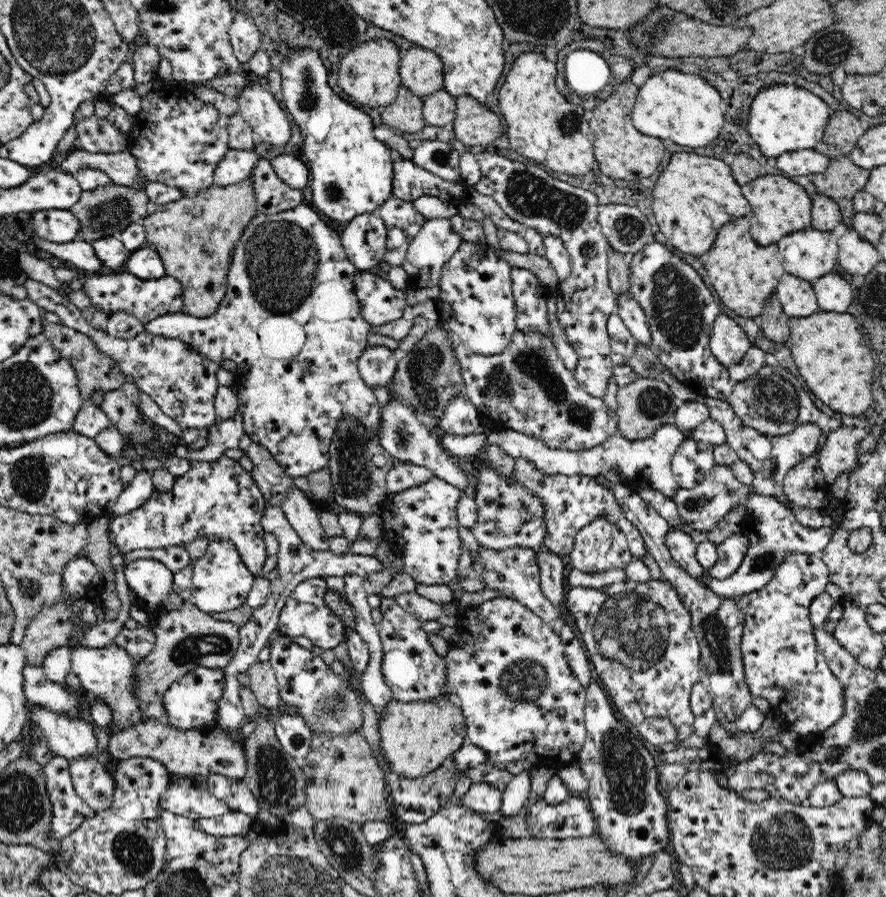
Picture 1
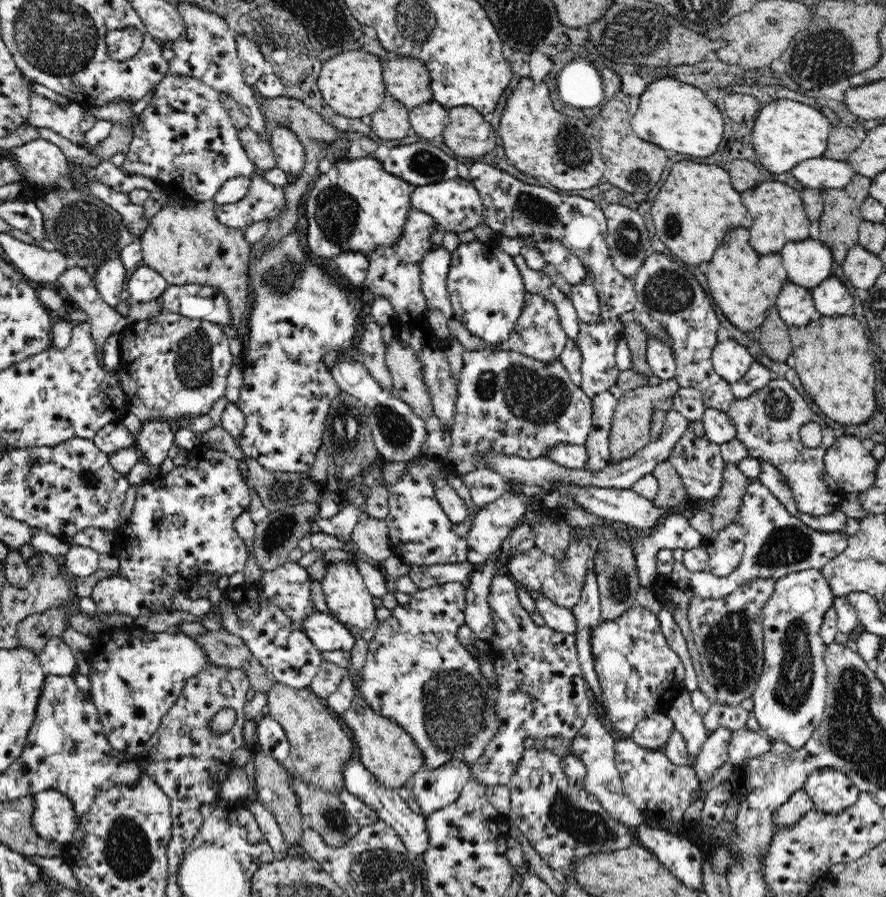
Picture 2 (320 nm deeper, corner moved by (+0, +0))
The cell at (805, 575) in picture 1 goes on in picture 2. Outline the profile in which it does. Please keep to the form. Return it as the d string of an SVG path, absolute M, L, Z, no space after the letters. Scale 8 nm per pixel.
M801 570L777 579L774 592L763 608L765 661L752 696L752 714L757 718L760 728L773 741L783 741L792 748L804 746L824 716L828 692L824 657L827 644L822 640L821 626L826 611L833 606L835 597L828 579L821 571Z

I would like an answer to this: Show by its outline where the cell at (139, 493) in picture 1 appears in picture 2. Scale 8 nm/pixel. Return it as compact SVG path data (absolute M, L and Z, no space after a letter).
M150 419L136 435L136 450L150 466L159 467L168 457L168 451L174 444L175 432L164 420Z

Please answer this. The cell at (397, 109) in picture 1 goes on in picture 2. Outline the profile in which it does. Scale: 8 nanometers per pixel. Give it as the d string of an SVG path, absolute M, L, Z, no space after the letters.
M386 94L380 108L371 114L370 128L382 140L400 140L410 132L409 108Z

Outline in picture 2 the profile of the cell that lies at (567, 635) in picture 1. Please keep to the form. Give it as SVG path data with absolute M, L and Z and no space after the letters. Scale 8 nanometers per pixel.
M592 701L591 713L580 732L571 740L571 749L585 764L587 770L583 784L585 789L596 796L602 807L610 813L610 816L632 829L646 821L647 817L633 805L632 799L625 791L620 771L615 763L614 746L614 738L606 731L600 713L596 711L595 702Z

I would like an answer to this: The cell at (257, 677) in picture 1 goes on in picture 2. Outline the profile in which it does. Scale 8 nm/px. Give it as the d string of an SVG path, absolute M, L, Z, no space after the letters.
M275 682L274 688L267 694L268 712L272 718L275 718L284 729L290 745L289 758L295 763L295 772L306 782L323 788L332 794L337 794L340 788L345 788L344 777L342 777L342 764L352 756L352 740L347 736L335 718L328 712L328 705L320 702L321 698L314 695L308 689L294 689L281 683Z

